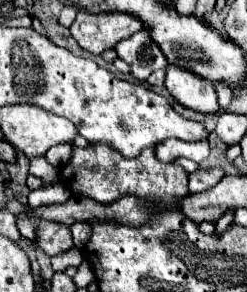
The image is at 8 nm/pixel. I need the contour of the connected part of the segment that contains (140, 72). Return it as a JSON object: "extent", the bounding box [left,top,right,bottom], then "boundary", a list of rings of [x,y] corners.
{"extent":[114,27,168,81],"boundary":[[[148,27],[134,33],[132,37],[120,41],[114,49],[116,49],[118,57],[130,65],[132,75],[140,81],[144,81],[152,71],[168,65],[166,57],[162,55],[162,49],[152,39]]]}

